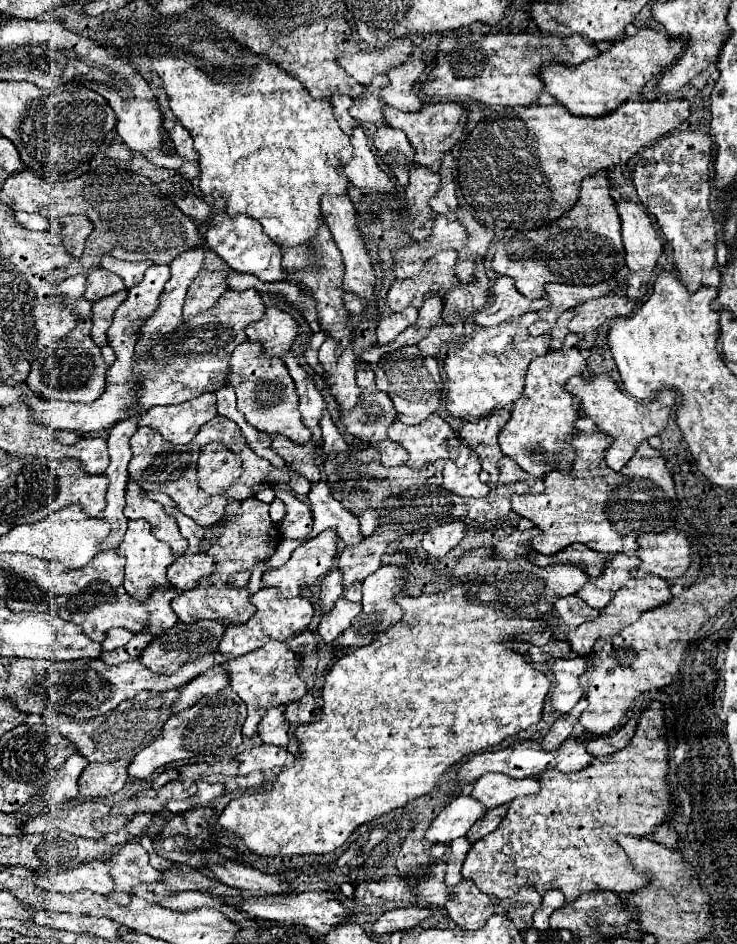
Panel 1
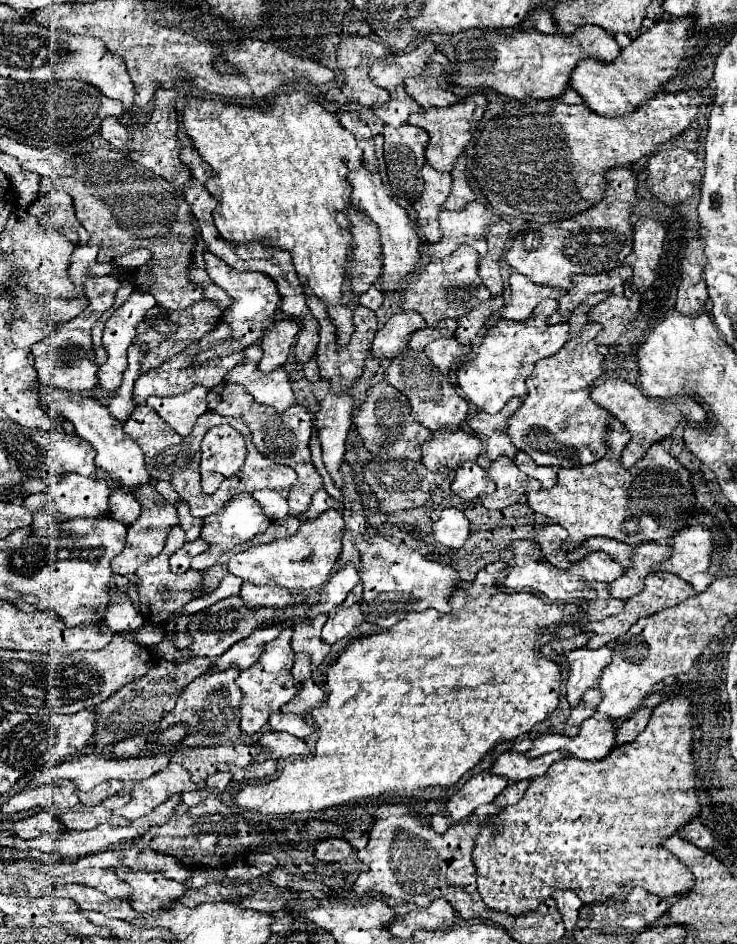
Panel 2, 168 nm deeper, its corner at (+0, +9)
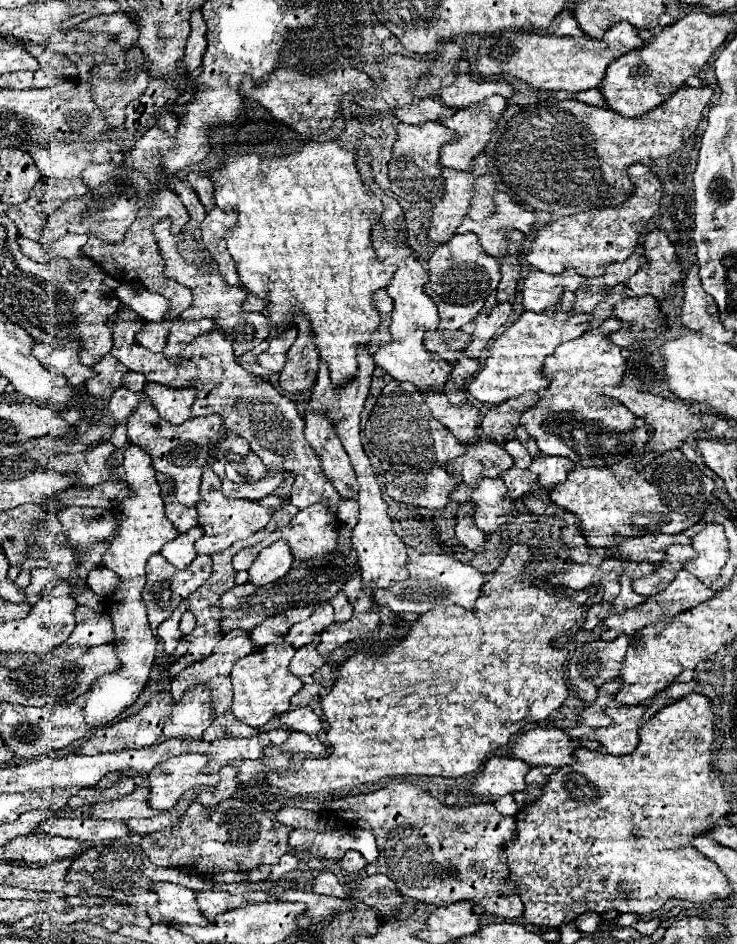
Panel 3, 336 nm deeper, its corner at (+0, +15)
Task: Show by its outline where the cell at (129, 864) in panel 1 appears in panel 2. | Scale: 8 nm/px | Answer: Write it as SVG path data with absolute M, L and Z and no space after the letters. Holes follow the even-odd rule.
M131 870L127 872L125 882L133 888L129 904L141 912L155 912L161 906L167 906L179 900L185 892L185 884L167 880L161 872L147 872L147 870Z

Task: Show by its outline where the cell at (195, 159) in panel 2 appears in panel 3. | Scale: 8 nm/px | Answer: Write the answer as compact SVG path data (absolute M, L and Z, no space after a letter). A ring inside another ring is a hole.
M191 172L187 174L187 180L191 184L191 188L197 192L201 204L205 206L205 210L211 210L215 206L215 198L213 198L213 182L209 178L205 178L203 174Z

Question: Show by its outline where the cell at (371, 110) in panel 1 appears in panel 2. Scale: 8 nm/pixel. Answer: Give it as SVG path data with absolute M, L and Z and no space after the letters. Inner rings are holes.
M399 88L395 90L395 94L391 94L389 102L385 102L383 106L371 106L371 110L375 112L377 118L381 118L385 124L391 124L391 126L403 126L407 124L407 118L409 114L413 112L421 112L423 108L419 104L413 102L413 98L409 98L409 94Z

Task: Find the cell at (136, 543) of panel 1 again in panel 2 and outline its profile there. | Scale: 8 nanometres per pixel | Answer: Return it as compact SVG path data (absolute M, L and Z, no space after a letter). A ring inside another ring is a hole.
M173 526L167 534L167 542L163 546L163 552L151 558L151 568L139 568L137 570L137 592L139 592L139 608L147 622L153 624L165 624L169 616L177 610L181 610L191 600L191 590L199 584L199 572L190 568L186 574L173 574L169 570L169 556L179 550L185 544L185 534L181 526Z

